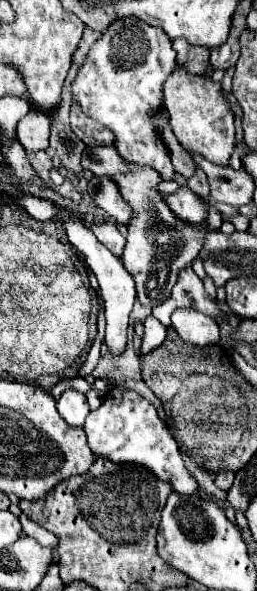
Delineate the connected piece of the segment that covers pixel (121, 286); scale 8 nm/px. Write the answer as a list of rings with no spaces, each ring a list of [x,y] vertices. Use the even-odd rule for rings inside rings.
[[[56,204],[56,214],[54,218],[56,222],[64,224],[66,236],[72,242],[72,246],[76,246],[84,256],[88,266],[94,270],[100,288],[102,288],[102,296],[104,296],[104,304],[106,304],[106,346],[108,352],[112,356],[120,356],[126,350],[126,342],[128,342],[128,322],[130,322],[130,310],[136,298],[136,288],[134,288],[134,280],[132,276],[126,272],[124,264],[120,258],[116,258],[102,242],[98,242],[98,238],[92,234],[92,230],[84,224],[84,220],[80,218],[80,214],[76,214],[74,210],[64,208],[62,204]]]

